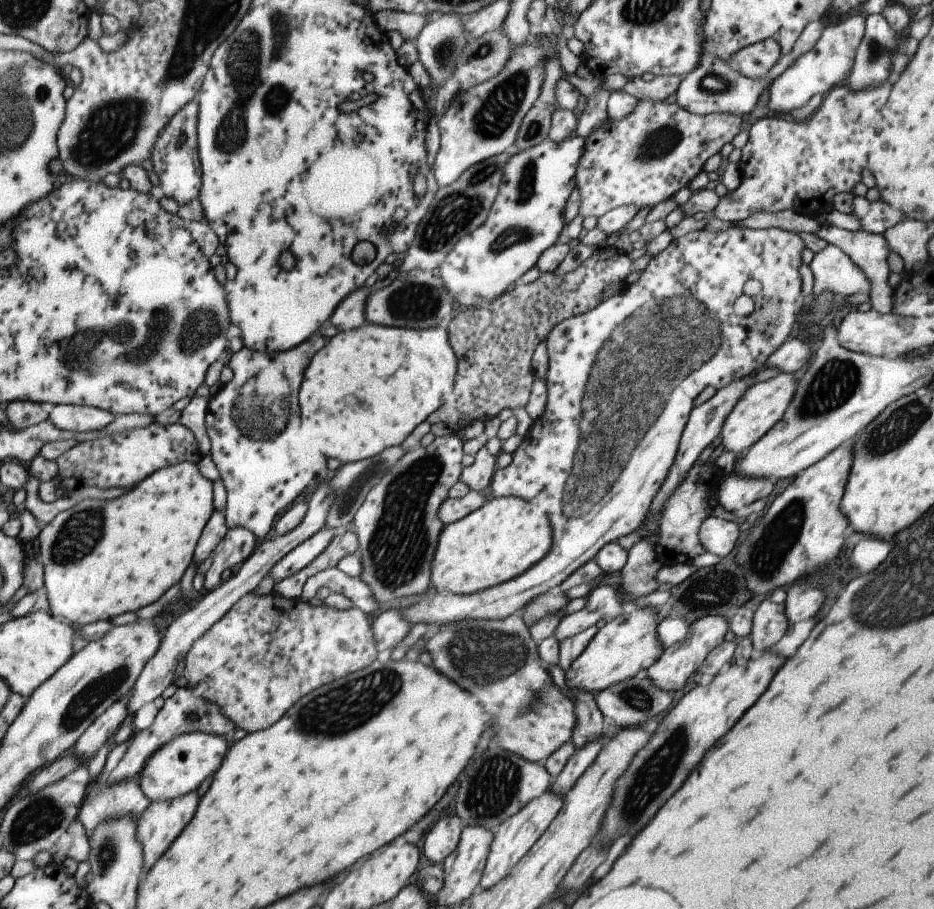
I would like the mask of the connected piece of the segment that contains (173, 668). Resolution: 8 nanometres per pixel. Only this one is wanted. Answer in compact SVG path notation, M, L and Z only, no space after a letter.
M330 480L327 483L323 483L312 494L308 504L308 514L293 532L261 543L256 548L256 551L234 571L230 579L223 582L215 590L209 591L201 600L199 599L195 604L191 605L189 611L184 612L164 626L160 650L149 660L148 666L144 668L139 680L135 682L135 686L131 690L133 694L131 694L128 706L130 716L133 716L134 712L137 712L139 708L143 708L145 704L157 700L171 684L174 684L173 680L176 680L175 674L177 674L179 662L188 655L188 652L197 640L205 636L207 631L211 630L245 595L253 593L260 585L260 582L270 574L272 568L279 561L283 560L291 551L295 550L306 540L315 536L321 529L325 528L330 506L334 501L330 496L332 492Z

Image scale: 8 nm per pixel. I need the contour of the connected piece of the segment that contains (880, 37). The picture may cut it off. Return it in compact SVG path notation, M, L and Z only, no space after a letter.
M881 13L864 17L864 35L856 48L854 63L845 78L847 86L853 91L863 90L867 85L890 79L885 66L890 65L888 58L896 47L896 40L909 37L909 27L901 33L894 31Z

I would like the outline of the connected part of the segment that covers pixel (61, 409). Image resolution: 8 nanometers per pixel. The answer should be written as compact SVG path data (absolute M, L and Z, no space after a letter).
M56 405L49 419L60 429L85 432L109 426L115 420L115 413L87 405Z

